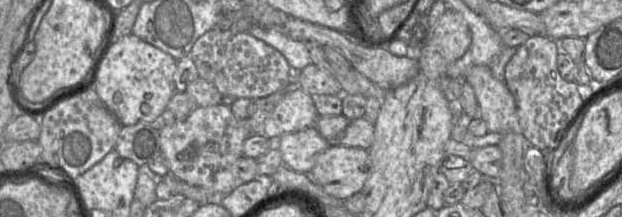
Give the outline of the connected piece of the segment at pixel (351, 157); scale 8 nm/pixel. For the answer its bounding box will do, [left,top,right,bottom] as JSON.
[310,146,371,201]

